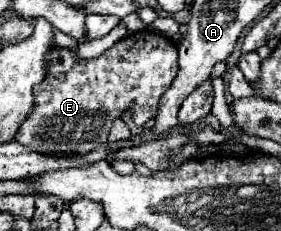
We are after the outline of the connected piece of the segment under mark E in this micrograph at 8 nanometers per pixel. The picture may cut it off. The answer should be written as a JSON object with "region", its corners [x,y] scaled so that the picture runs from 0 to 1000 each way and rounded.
{"region":[[[484,139],[377,216],[363,242],[281,268],[274,208],[192,203],[171,234],[171,316],[164,338],[121,381],[121,476],[114,494],[78,528],[64,554],[57,606],[85,632],[100,632],[114,658],[149,658],[149,667],[192,667],[192,675],[228,675],[228,667],[313,667],[335,649],[349,623],[370,623],[384,606],[391,545],[406,511],[434,502],[448,476],[470,494],[477,537],[520,537],[534,511],[555,502],[562,485],[562,442],[569,416],[605,381],[605,355],[619,346],[633,316],[633,216],[626,190],[555,139]]]}

